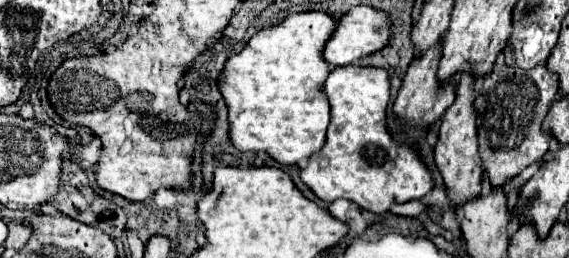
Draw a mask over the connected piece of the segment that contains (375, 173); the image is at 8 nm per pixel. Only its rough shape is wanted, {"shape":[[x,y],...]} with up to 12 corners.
{"shape":[[334,67],[326,145],[302,169],[322,199],[386,215],[434,177],[386,127],[390,77]]}

